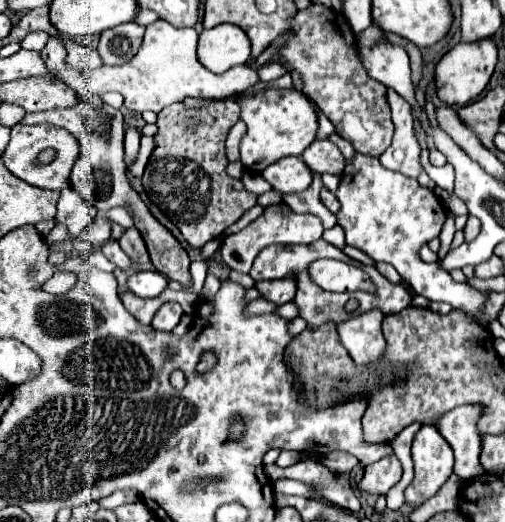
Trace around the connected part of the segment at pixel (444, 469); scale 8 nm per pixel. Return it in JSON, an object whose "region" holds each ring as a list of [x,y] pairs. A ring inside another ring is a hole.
{"region":[[[422,426],[412,442],[414,480],[406,488],[408,504],[422,504],[432,498],[448,480],[454,466],[452,448],[434,426]]]}

